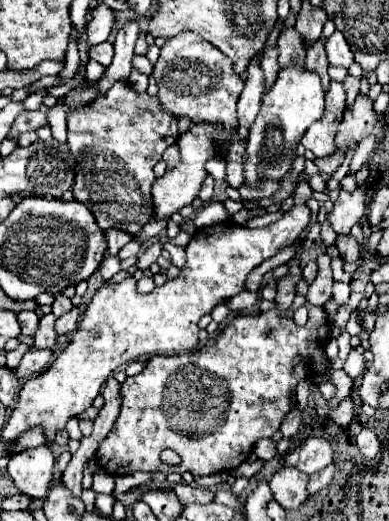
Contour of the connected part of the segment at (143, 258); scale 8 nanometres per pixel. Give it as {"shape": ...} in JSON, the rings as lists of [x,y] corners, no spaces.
{"shape":[[[157,240],[157,242],[153,242],[149,248],[145,248],[143,250],[143,254],[139,256],[139,260],[137,260],[137,268],[139,270],[145,270],[145,268],[149,268],[153,262],[157,262],[157,258],[161,256],[161,250],[163,250],[163,244]]]}

